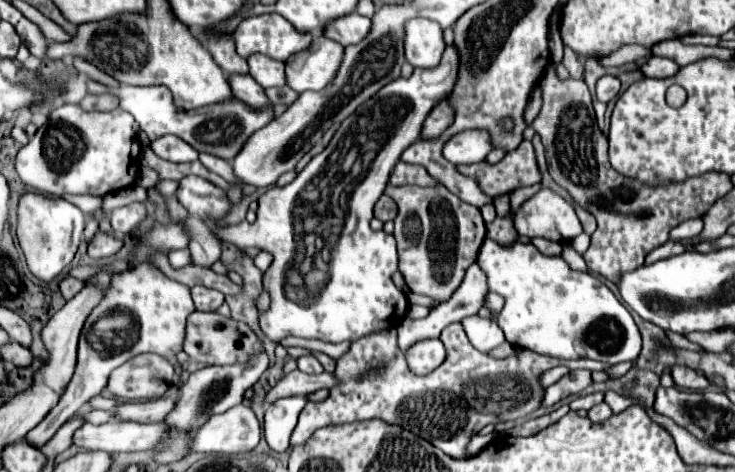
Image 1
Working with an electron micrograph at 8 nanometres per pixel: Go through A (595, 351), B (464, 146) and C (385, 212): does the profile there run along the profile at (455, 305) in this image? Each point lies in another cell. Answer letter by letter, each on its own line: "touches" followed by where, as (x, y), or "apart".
A: touches (485, 274)
B: apart
C: apart

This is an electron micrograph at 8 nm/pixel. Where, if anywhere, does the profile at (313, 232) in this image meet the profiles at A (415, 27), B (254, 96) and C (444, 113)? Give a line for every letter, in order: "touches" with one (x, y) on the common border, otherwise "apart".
A: touches (434, 66)
B: apart
C: touches (428, 114)

